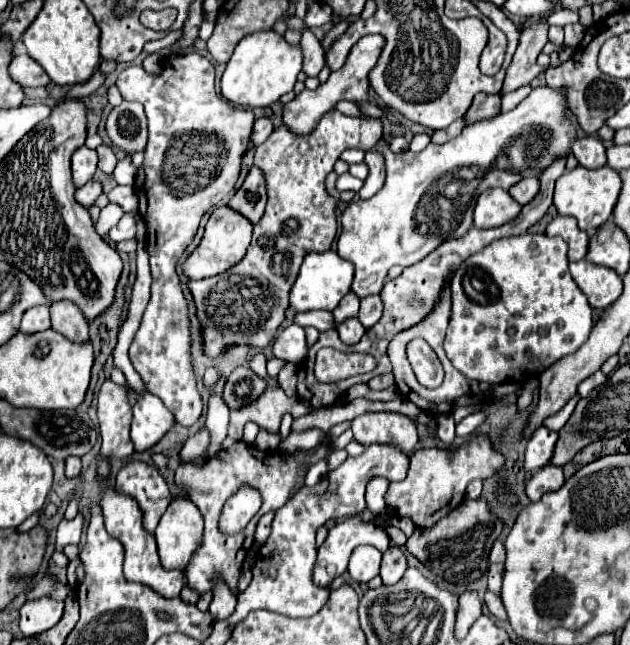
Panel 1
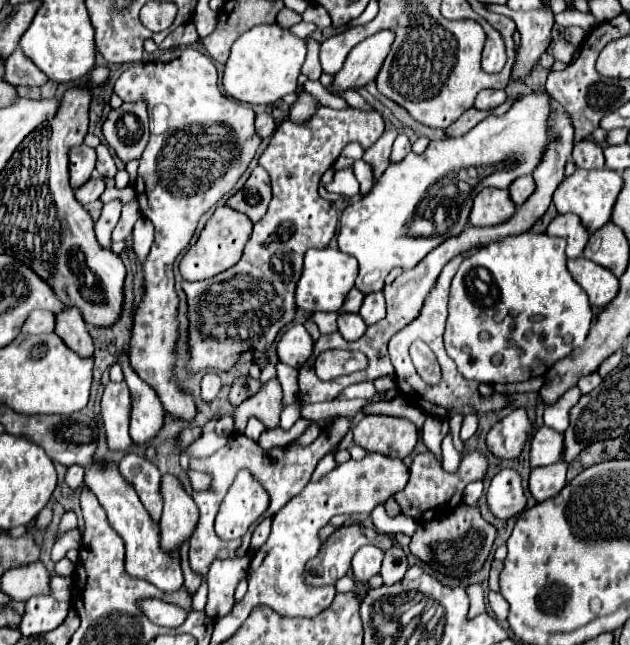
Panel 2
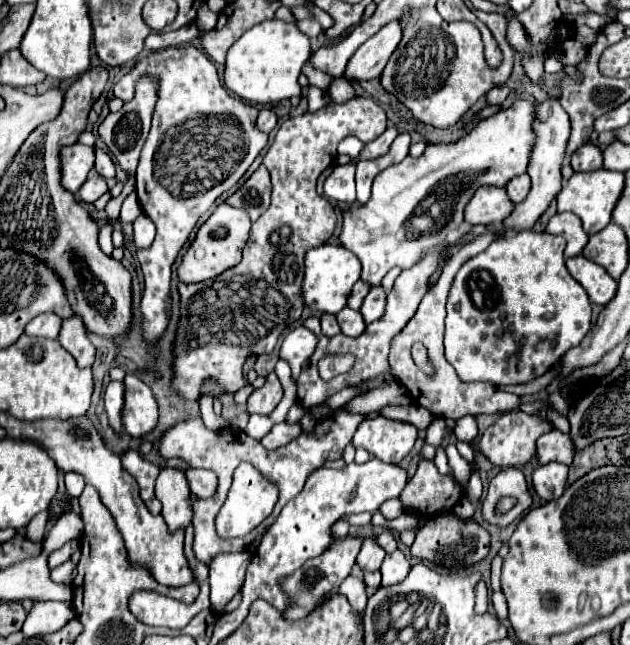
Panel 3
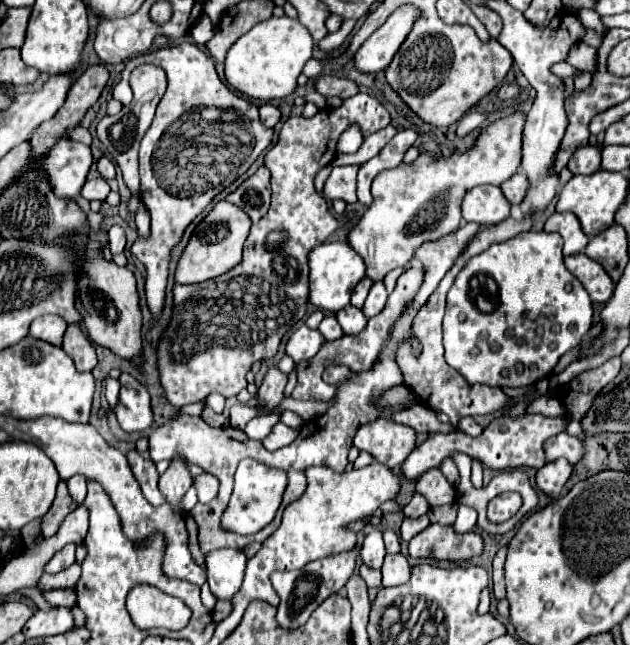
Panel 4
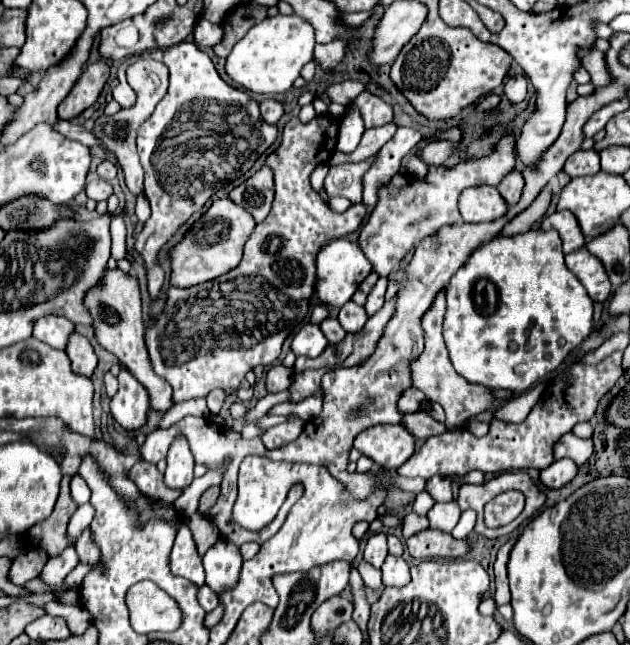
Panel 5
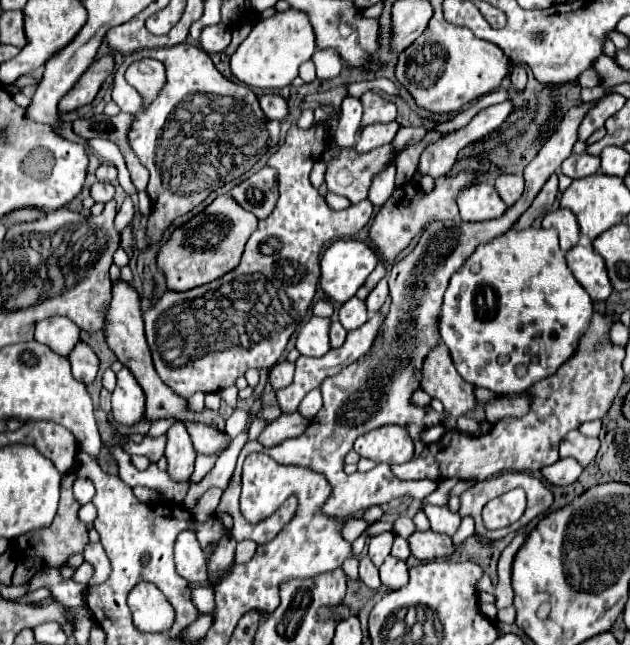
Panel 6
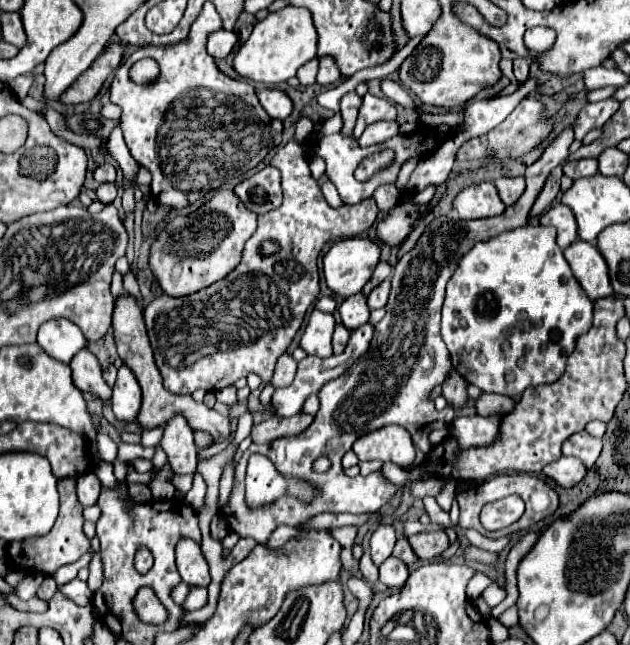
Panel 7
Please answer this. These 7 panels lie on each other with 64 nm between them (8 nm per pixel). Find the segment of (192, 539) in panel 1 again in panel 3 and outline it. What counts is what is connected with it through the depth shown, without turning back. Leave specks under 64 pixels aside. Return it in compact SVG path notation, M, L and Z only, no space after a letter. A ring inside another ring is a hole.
M162 470L156 480L156 496L162 502L162 516L172 532L192 522L190 486L184 470Z

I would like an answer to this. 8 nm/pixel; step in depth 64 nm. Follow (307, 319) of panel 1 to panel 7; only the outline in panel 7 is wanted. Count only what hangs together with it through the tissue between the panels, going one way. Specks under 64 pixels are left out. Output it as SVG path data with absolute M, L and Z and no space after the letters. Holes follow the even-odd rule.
M336 324L336 330L334 330L334 354L342 354L346 344L348 344L348 338L350 338L350 332L342 326L342 324Z

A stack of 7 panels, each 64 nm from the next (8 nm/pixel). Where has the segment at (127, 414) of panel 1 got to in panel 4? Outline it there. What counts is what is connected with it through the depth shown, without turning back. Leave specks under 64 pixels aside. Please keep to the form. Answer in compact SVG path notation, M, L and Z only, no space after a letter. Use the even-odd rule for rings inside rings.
M106 378L106 398L108 398L110 406L116 404L116 400L118 400L118 390L120 390L118 380L114 380L114 378Z

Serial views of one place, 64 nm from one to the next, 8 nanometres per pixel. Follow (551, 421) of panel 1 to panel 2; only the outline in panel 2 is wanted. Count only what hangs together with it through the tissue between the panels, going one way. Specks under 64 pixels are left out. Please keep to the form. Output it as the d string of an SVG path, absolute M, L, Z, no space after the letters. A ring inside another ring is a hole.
M570 388L562 400L558 400L558 404L550 404L544 410L544 422L546 426L554 428L556 432L564 432L568 428L568 412L570 408L580 400L580 388Z

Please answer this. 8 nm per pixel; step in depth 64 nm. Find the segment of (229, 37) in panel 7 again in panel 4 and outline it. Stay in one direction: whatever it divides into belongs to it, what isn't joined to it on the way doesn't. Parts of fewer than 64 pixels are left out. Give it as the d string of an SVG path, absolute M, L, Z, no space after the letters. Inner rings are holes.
M202 16L192 28L192 38L200 46L204 46L210 38L214 38L214 34L216 34L216 26L206 16Z

